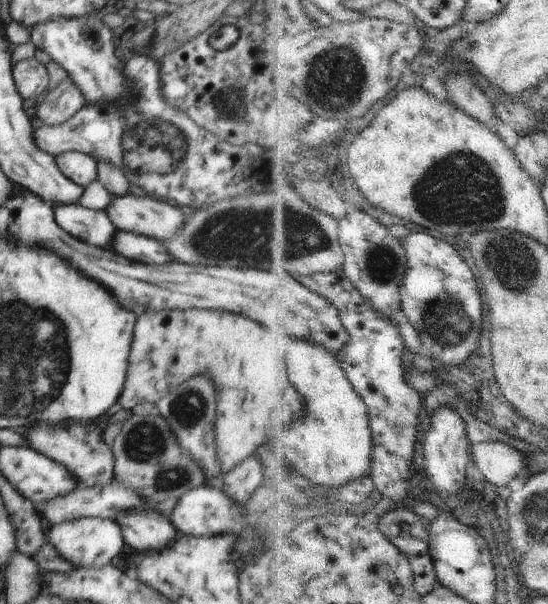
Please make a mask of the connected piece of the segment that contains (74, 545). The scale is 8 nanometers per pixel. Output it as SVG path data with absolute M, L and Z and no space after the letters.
M94 517L53 525L49 531L49 541L64 560L68 559L77 568L103 567L122 558L122 553L128 550L121 528L115 521Z

